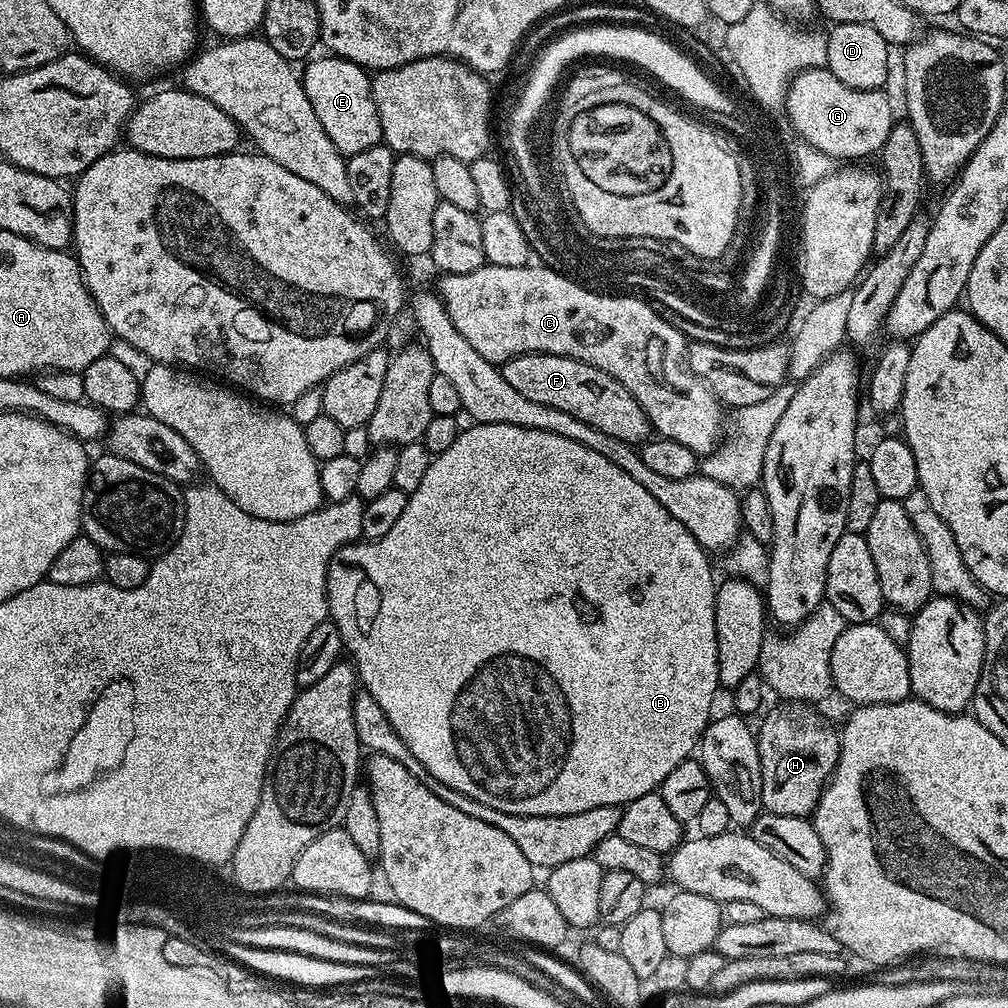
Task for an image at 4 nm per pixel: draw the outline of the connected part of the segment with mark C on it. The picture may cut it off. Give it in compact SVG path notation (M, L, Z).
M484 263L478 270L474 270L470 274L454 274L453 276L445 275L444 281L438 289L439 299L442 301L444 308L448 311L450 321L457 328L458 333L474 346L482 357L488 359L489 362L497 366L503 366L508 360L513 360L515 356L525 356L531 352L545 352L551 356L569 356L575 360L581 360L583 364L594 366L598 370L602 370L606 374L610 374L610 378L614 378L618 382L622 382L622 386L626 386L626 390L630 390L630 394L634 394L634 398L638 402L638 406L642 406L642 410L646 414L649 425L653 429L657 428L657 433L660 436L670 438L674 442L682 442L682 446L688 446L690 450L694 450L697 457L703 458L709 452L715 450L717 444L722 439L722 430L720 427L725 427L726 420L720 417L722 405L717 400L715 394L709 390L704 384L704 381L699 380L693 372L688 370L686 363L686 336L671 323L668 318L665 318L649 301L637 298L632 294L619 295L600 295L586 289L575 279L569 278L561 272L556 272L554 269L545 266L494 266L490 263Z

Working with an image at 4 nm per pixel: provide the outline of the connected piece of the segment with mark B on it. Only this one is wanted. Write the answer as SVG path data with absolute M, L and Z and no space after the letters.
M477 423L473 427L460 430L454 438L454 444L448 450L433 455L430 470L426 470L426 475L422 478L422 486L408 493L406 510L402 510L397 524L386 533L386 538L345 544L343 548L336 549L328 567L328 615L341 634L343 651L352 655L350 663L356 669L363 691L369 692L374 702L382 706L386 718L390 718L390 726L398 730L398 738L402 738L402 742L410 746L410 754L414 754L414 758L418 758L418 762L426 766L426 770L435 780L450 786L450 790L458 790L458 794L466 794L466 798L474 798L474 802L494 806L494 810L502 810L506 814L516 814L516 808L532 808L532 816L582 814L582 810L594 810L594 806L623 806L634 798L642 798L642 794L657 791L666 774L670 774L674 766L689 759L697 751L701 736L706 731L709 721L713 719L712 699L720 688L718 638L714 626L714 602L718 580L717 577L712 577L712 564L708 557L709 553L682 522L678 522L678 519L674 518L641 483L632 481L626 470L610 462L609 458L602 457L597 451L590 450L571 438L547 433L546 430Z

